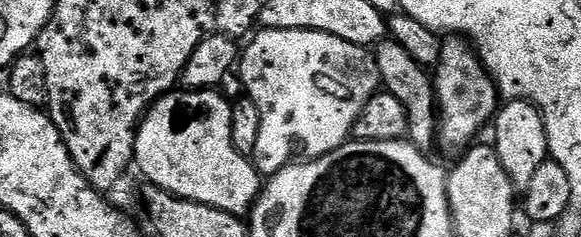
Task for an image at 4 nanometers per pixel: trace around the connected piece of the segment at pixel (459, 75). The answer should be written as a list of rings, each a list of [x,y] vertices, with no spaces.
[[[448,37],[440,45],[440,61],[434,68],[434,88],[438,104],[438,147],[459,157],[473,146],[476,134],[493,122],[498,110],[496,81],[476,54],[476,48],[463,37]]]

